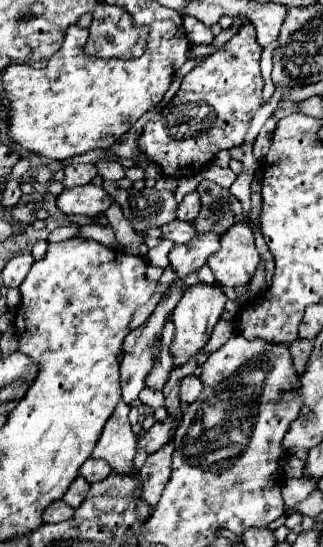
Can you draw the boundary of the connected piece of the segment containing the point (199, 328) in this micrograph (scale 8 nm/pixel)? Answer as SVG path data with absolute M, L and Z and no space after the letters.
M201 283L201 285L185 289L185 295L183 295L181 303L177 305L177 311L173 311L175 339L173 339L173 343L169 347L169 351L173 355L173 369L183 367L195 353L199 353L203 349L203 345L209 341L209 337L213 333L213 327L221 319L225 303L227 303L227 297L221 291L221 287L217 287L217 285Z

